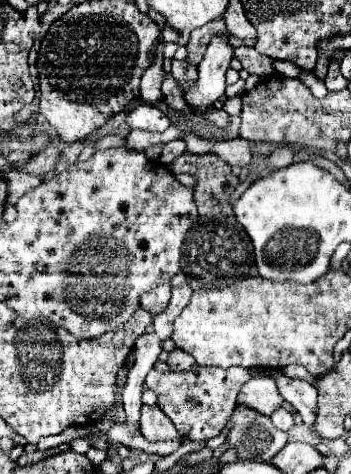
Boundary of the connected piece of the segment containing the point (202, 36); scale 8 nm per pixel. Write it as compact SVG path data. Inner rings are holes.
M222 17L216 19L216 21L206 23L206 25L200 27L200 29L194 29L192 35L190 35L190 41L188 41L188 61L198 65L198 63L202 61L202 57L204 57L204 51L206 51L210 39L212 39L214 35L222 35L222 33L226 33L224 19L222 19Z

